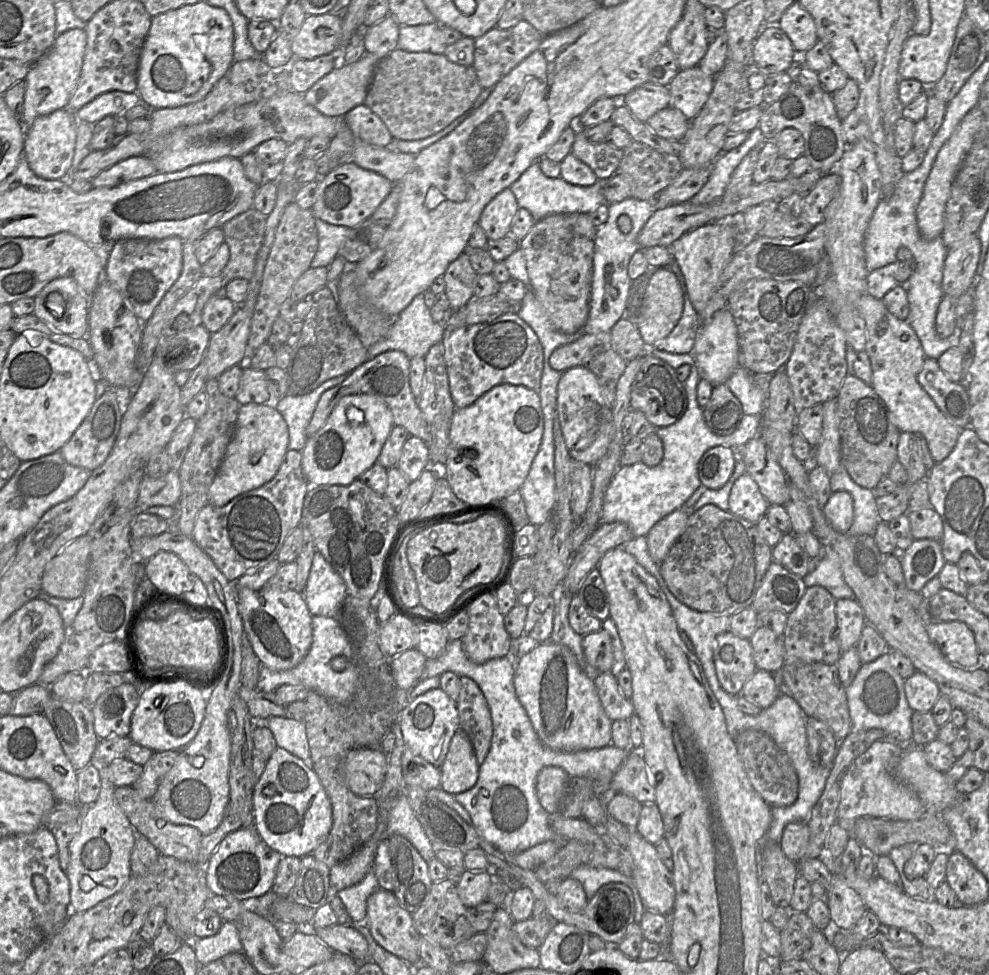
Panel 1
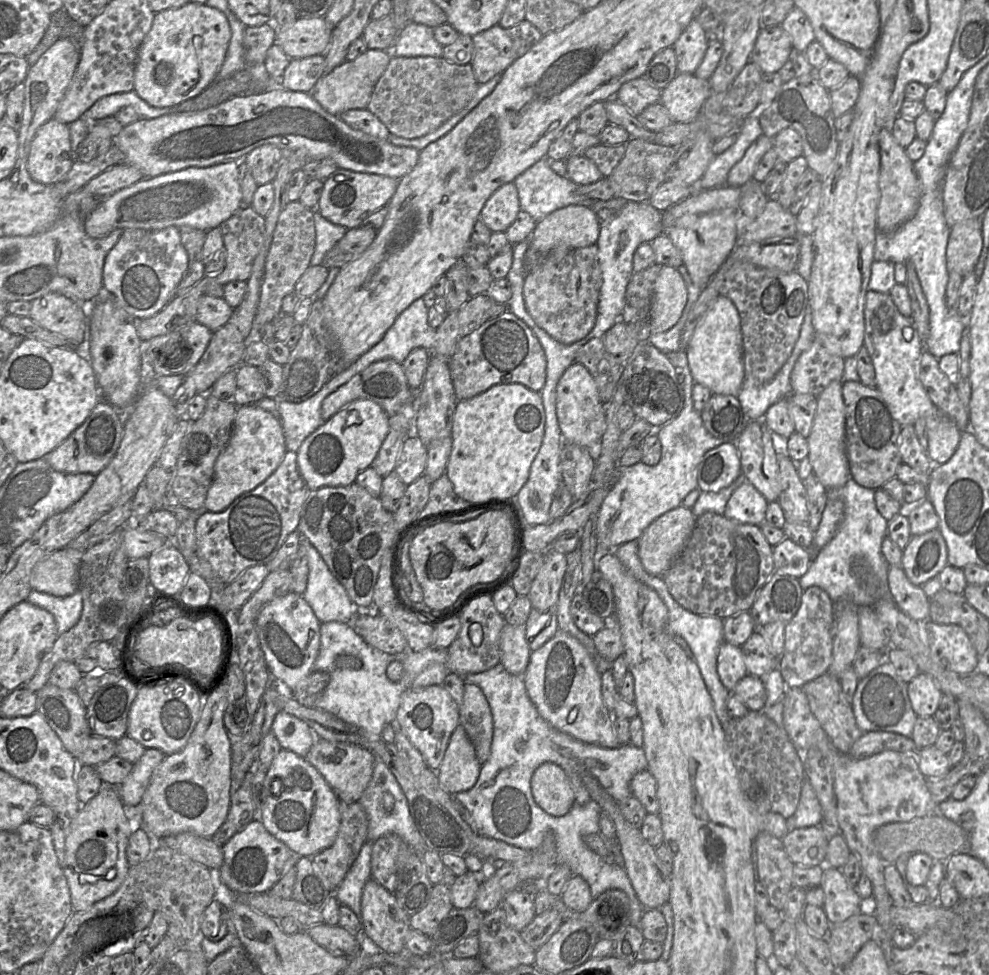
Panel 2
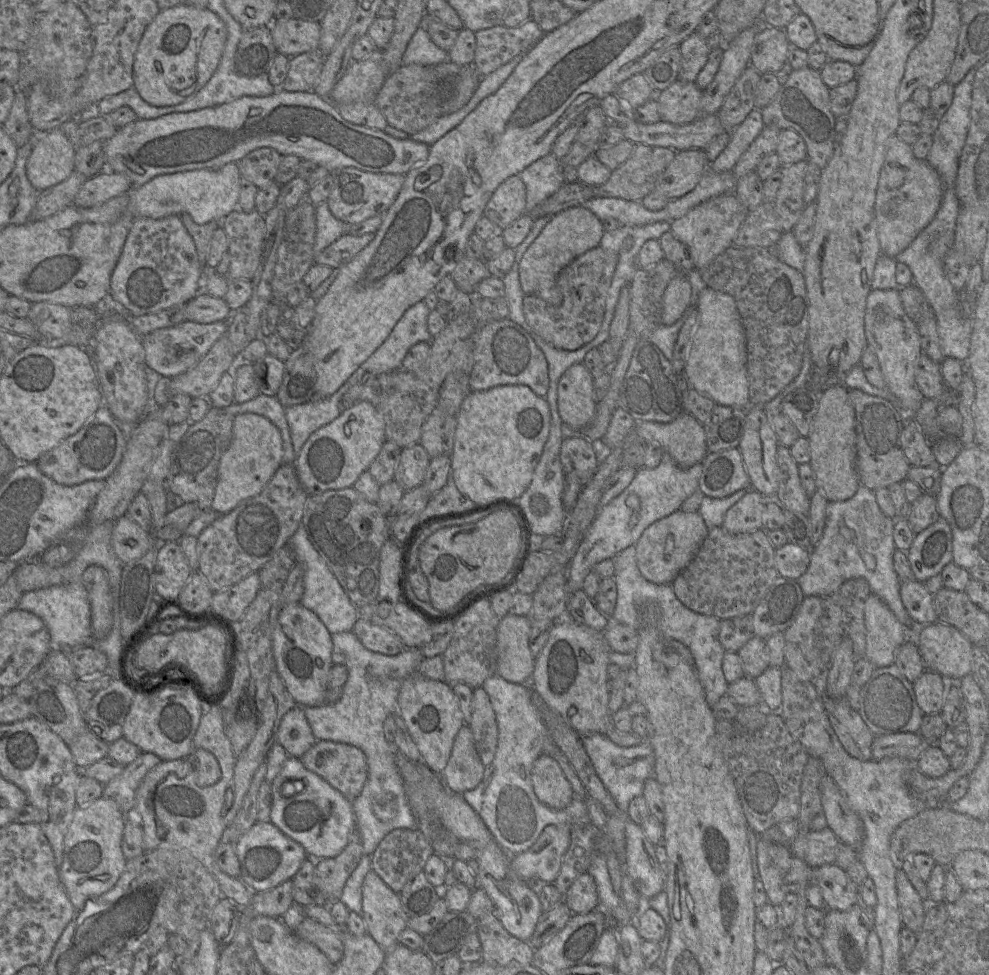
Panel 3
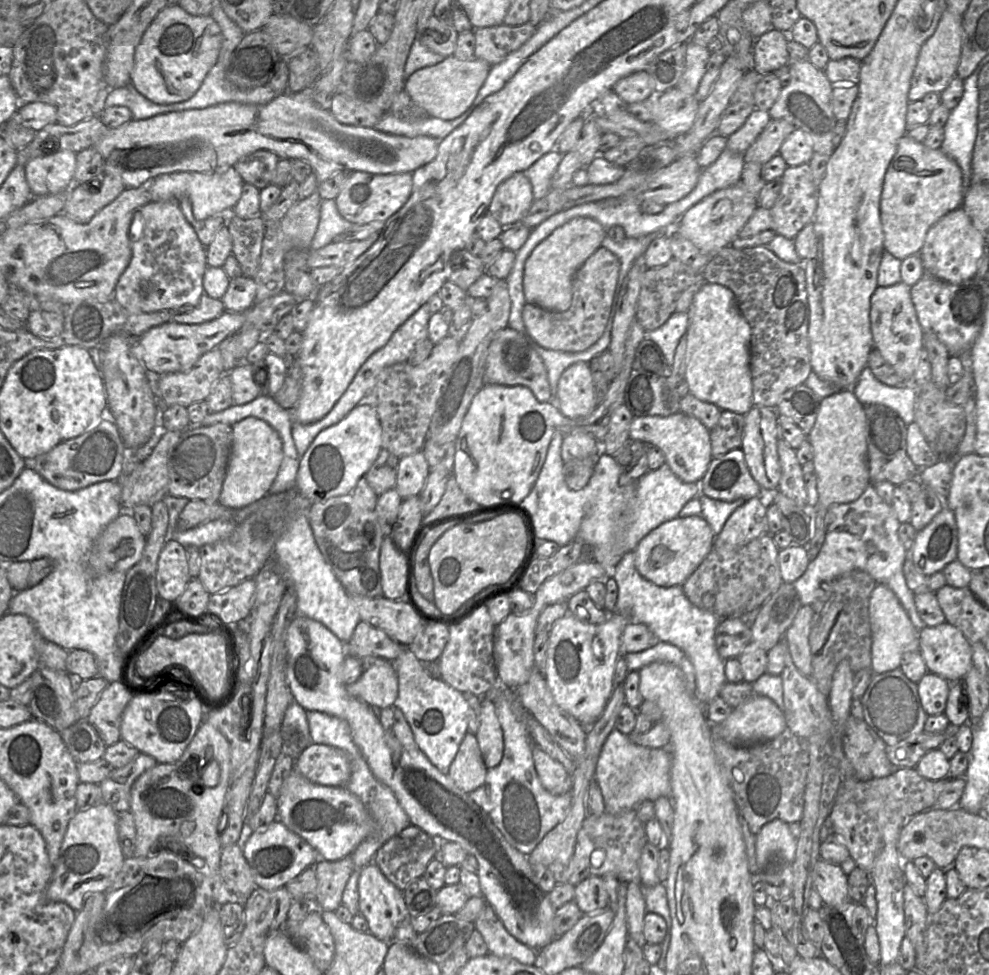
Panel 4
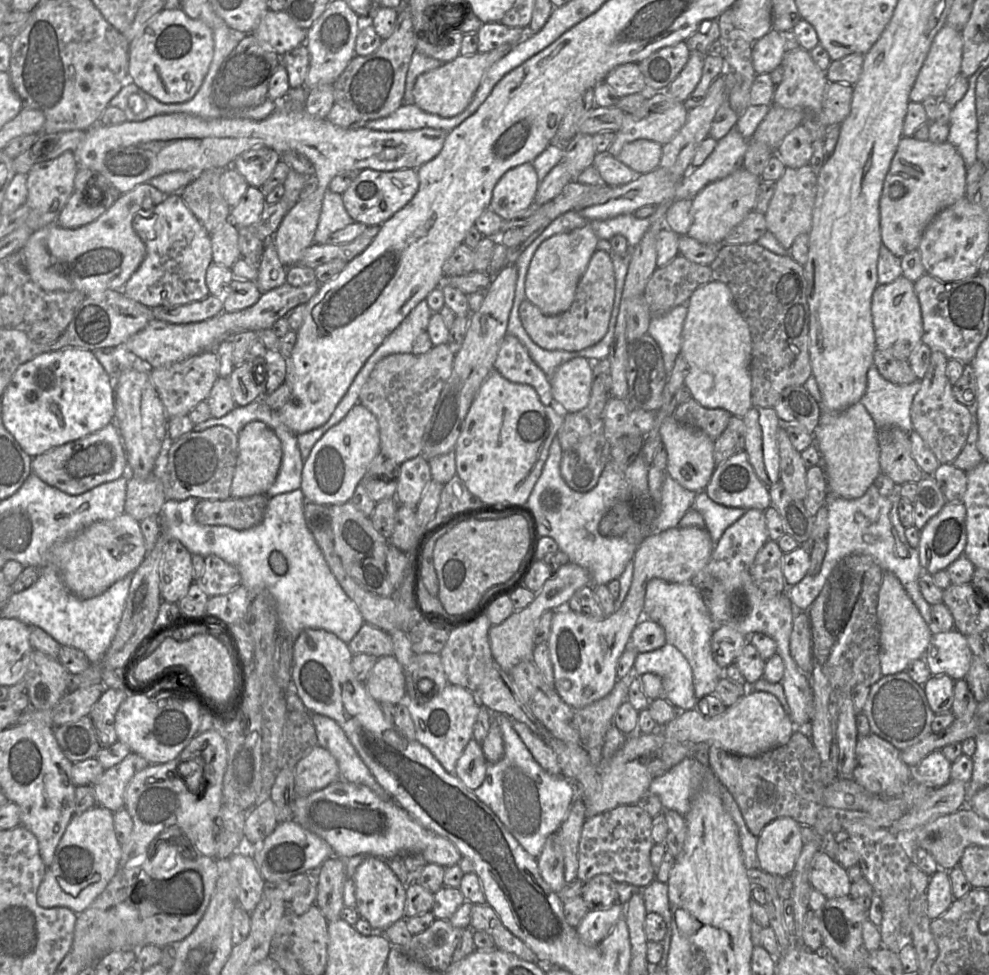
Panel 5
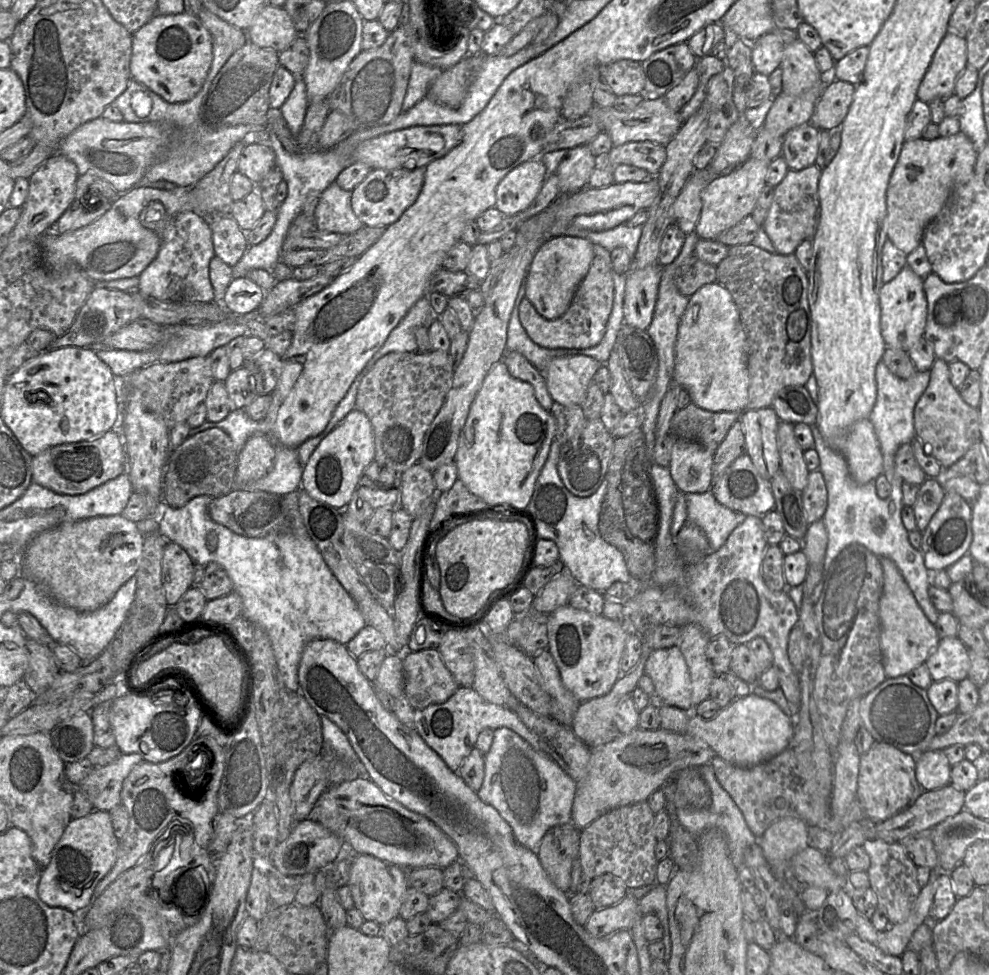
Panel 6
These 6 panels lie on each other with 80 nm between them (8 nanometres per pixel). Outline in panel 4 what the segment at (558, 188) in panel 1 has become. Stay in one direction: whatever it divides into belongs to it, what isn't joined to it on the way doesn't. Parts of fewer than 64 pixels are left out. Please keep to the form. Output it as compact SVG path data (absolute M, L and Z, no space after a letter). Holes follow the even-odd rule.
M554 148L523 171L531 182L534 200L546 196L551 190L552 176L561 162L563 155Z

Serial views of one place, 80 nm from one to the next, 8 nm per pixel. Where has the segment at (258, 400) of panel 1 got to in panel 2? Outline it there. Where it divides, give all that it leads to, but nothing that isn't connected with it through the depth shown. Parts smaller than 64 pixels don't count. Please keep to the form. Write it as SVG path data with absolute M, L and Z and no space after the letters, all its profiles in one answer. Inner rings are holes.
M241 364L236 369L236 391L234 403L237 406L255 404L265 396L265 384L259 368Z

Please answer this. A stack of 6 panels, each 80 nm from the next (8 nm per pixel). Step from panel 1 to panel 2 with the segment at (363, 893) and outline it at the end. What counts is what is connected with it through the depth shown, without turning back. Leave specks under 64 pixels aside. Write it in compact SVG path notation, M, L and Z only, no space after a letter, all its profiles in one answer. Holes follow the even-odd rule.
M372 843L363 845L353 866L336 890L336 898L341 905L350 908L361 919L361 900L365 883L372 878Z

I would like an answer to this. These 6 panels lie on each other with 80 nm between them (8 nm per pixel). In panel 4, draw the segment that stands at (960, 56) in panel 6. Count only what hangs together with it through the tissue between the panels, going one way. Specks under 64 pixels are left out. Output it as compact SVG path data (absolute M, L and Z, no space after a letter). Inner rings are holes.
M944 11L934 34L922 45L908 93L909 102L922 100L929 93L941 94L956 77L963 37L962 16Z

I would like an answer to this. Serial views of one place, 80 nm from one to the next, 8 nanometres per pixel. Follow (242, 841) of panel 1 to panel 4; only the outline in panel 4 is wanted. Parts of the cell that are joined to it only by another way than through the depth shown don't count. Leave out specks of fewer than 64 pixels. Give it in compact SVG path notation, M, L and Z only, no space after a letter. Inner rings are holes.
M275 820L265 830L249 834L243 844L243 854L251 868L258 888L275 890L284 887L308 867L318 861L318 852L302 837L290 831L281 821Z

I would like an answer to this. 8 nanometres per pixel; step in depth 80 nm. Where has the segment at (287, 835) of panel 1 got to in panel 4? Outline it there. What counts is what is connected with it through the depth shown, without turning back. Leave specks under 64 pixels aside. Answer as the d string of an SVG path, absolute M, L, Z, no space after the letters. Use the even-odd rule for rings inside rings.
M295 769L283 781L276 802L276 820L306 840L318 852L319 859L336 861L351 855L374 830L368 809L347 787L312 783Z

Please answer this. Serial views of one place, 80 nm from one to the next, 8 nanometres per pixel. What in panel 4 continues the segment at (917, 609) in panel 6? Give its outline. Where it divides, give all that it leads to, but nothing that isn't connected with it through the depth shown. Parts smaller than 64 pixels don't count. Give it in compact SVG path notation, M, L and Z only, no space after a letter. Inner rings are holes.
M877 584L871 594L869 618L872 633L871 670L874 674L900 668L904 653L920 650L919 630L911 622L894 592L884 584Z

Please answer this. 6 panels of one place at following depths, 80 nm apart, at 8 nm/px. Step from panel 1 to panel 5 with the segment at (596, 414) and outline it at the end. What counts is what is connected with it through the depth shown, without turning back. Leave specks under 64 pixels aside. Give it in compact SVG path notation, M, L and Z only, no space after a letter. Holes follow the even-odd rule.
M583 357L572 358L561 364L550 378L553 402L562 412L583 411L590 398L592 365Z

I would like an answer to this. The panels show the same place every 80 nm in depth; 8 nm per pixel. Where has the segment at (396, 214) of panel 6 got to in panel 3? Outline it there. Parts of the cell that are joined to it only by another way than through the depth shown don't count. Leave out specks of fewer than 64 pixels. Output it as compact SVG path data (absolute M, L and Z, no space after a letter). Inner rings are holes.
M343 168L334 173L334 185L327 199L331 213L348 224L358 224L383 214L395 202L405 181L403 174L373 173L357 168Z

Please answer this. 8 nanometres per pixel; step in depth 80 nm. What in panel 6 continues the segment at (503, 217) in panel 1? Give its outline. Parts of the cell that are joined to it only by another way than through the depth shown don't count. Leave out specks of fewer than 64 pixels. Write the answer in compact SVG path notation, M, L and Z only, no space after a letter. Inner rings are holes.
M539 158L521 163L499 182L494 207L504 216L527 209L538 195L546 178L546 168Z

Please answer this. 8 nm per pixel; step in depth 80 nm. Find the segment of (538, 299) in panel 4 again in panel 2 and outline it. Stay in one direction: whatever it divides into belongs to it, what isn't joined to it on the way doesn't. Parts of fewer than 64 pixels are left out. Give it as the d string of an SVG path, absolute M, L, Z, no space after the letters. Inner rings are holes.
M569 205L550 213L535 225L534 232L528 236L529 245L523 261L525 277L554 248L582 248L595 244L599 237L599 229L596 212L588 206Z

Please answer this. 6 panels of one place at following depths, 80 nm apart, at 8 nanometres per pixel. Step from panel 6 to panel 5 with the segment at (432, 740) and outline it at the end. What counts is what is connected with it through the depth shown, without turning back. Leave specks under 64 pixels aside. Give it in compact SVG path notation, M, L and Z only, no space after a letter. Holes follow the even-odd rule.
M448 684L427 702L405 696L415 726L416 740L428 748L449 774L454 774L458 759L473 738L473 728L480 711L480 701L475 693L464 687ZM512 720L512 725L537 763L546 772L561 775L561 768L553 750L540 737L535 735L527 725L516 720Z

